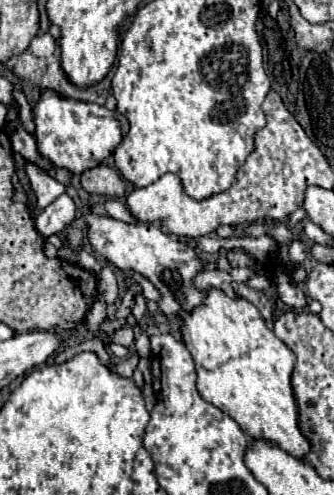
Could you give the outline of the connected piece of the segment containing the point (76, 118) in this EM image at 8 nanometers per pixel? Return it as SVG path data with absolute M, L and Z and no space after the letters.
M51 89L41 91L41 97L33 107L33 121L39 153L53 165L65 167L77 175L81 175L85 169L97 167L105 157L109 157L129 131L129 123L121 113L109 111L97 103L61 97Z

